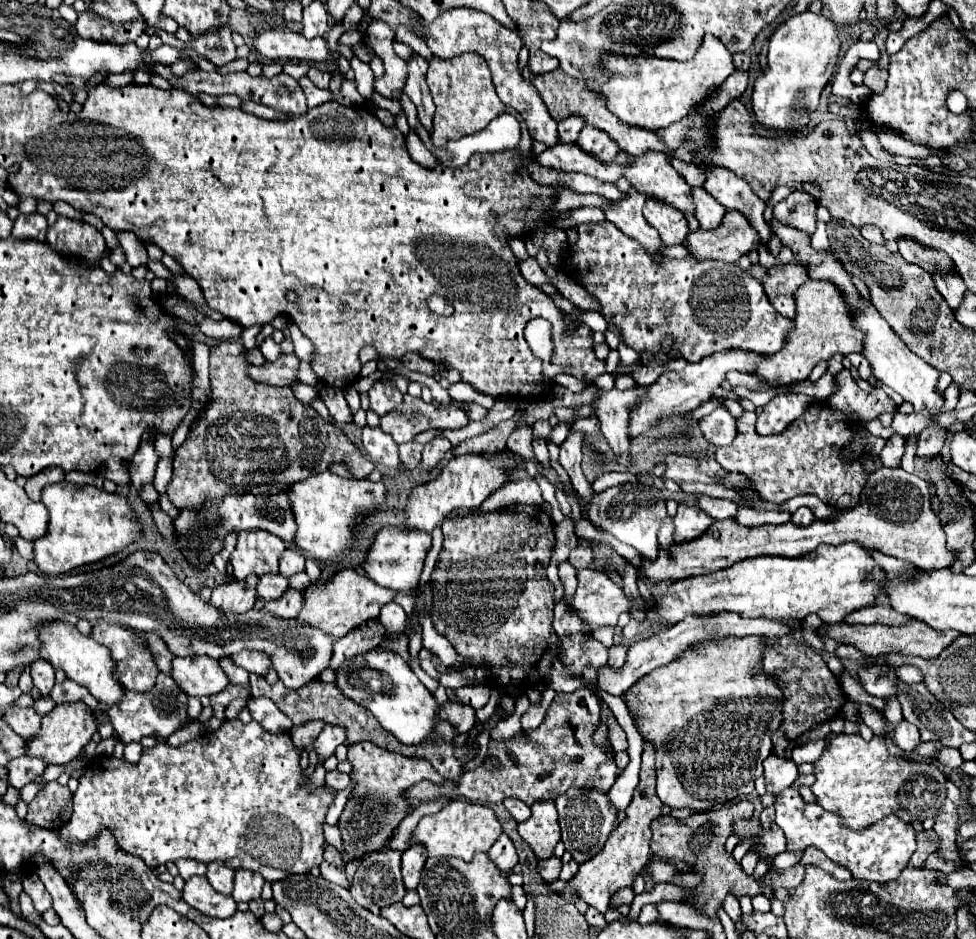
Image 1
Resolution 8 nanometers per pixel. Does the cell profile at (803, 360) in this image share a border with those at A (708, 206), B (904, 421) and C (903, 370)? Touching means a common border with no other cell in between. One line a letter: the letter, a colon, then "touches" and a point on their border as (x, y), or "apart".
A: apart
B: apart
C: touches (861, 330)

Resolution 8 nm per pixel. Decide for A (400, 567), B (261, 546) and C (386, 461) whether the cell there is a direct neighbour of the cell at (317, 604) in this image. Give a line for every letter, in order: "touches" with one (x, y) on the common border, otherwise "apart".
A: touches (381, 585)
B: apart
C: apart

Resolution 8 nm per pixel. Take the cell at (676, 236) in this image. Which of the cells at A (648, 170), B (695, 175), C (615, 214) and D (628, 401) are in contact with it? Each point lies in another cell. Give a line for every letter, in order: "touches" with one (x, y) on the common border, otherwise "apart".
A: touches (667, 203)
B: apart
C: touches (650, 224)
D: apart

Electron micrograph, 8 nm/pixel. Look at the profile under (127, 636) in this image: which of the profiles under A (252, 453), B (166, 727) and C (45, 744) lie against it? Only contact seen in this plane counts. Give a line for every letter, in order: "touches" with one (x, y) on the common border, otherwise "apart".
A: apart
B: touches (149, 689)
C: apart

